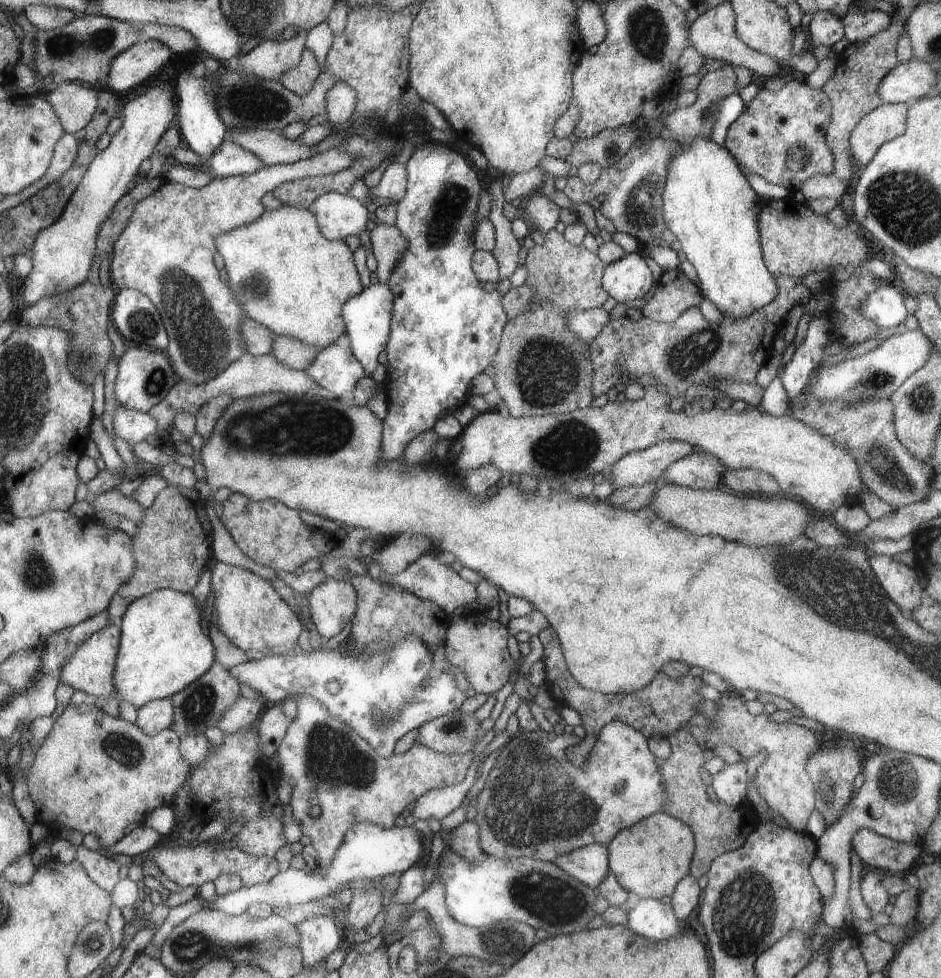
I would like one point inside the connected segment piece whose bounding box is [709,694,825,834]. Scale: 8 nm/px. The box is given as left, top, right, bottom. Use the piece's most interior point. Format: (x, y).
(782, 780)

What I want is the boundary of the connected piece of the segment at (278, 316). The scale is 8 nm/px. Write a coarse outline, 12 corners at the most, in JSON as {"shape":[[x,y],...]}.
{"shape":[[265,208],[221,232],[249,320],[317,348],[361,294],[317,216]]}

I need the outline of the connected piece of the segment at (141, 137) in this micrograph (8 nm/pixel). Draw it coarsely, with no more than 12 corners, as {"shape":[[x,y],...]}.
{"shape":[[171,88],[123,104],[109,146],[35,238],[27,308],[89,278],[105,218],[175,116]]}

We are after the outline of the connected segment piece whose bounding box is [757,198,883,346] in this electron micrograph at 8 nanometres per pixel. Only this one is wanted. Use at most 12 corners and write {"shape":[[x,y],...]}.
{"shape":[[757,200],[773,276],[853,274],[831,282],[837,340],[859,346],[879,326],[859,308],[883,282],[859,266],[871,240],[795,200]]}

